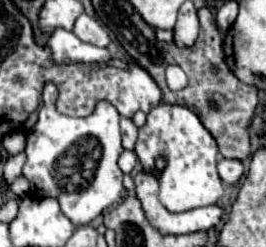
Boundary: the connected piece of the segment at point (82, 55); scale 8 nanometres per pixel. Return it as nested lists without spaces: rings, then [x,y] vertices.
[[[55,29],[47,39],[51,51],[51,61],[55,65],[75,65],[75,63],[107,63],[111,59],[107,49],[93,47],[77,39],[71,31]]]

